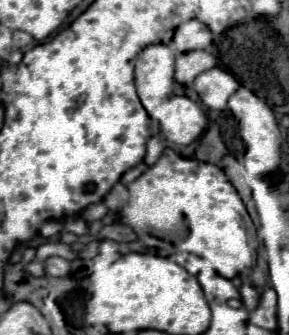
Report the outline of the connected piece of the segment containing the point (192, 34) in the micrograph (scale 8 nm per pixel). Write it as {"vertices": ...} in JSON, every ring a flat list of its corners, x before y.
{"vertices":[[188,20,174,32,174,46,176,52,192,52,192,50,206,50,212,42,212,32,200,20]]}

